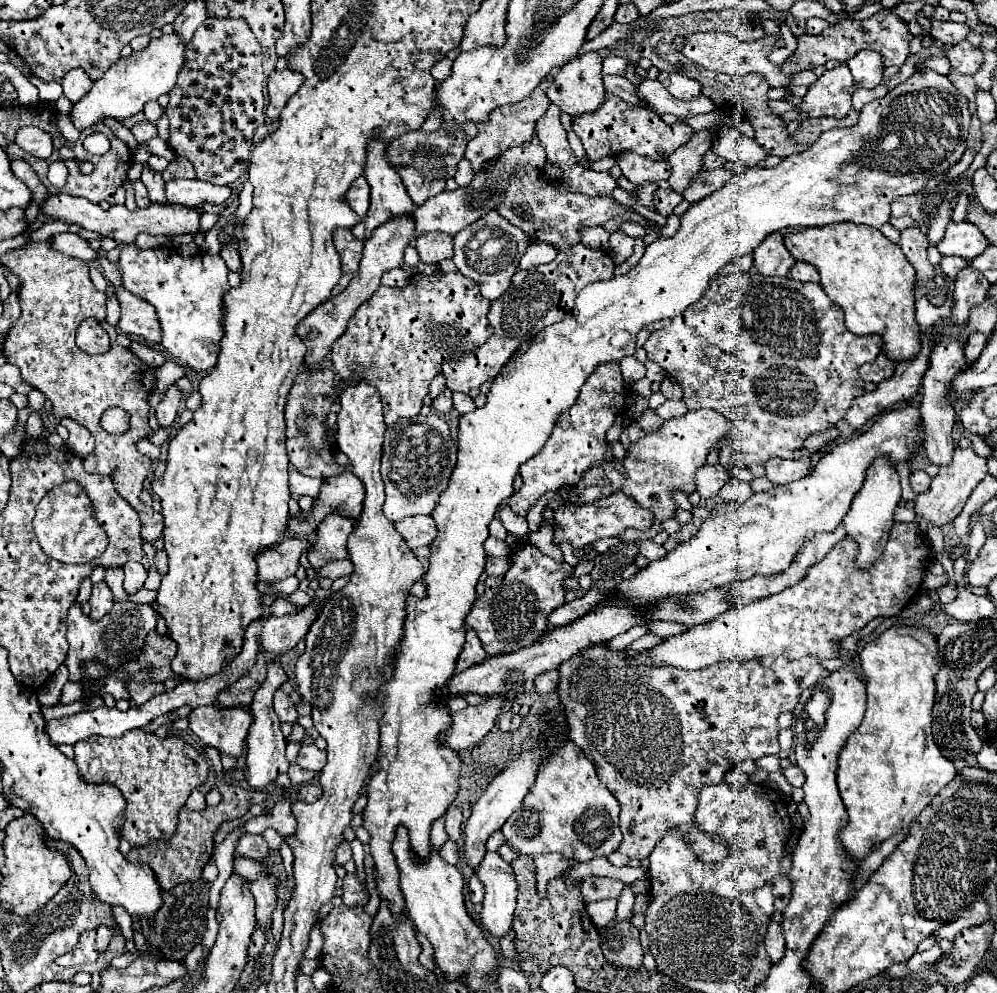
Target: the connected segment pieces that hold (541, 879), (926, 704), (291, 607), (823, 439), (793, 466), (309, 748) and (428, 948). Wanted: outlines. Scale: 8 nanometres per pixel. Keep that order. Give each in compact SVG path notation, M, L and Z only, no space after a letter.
M541 854L535 858L535 864L537 864L537 888L541 893L546 892L547 882L557 876L555 872L561 872L573 866L573 862L563 858L561 854Z
M893 624L879 638L865 644L859 654L861 674L865 680L867 710L859 728L845 740L837 760L837 786L849 812L849 826L841 830L841 842L855 858L865 858L879 840L887 840L903 826L911 824L917 814L949 784L957 770L937 748L931 734L931 710L935 704L935 676L941 668L937 636L929 628Z
M277 598L275 602L273 602L273 606L271 606L271 612L275 614L275 616L287 616L289 612L297 612L301 606L297 606L297 604L293 604L293 602L287 602L287 600L283 600L283 598Z
M831 428L831 430L825 430L821 434L813 434L809 436L809 440L805 440L805 448L809 450L809 454L815 454L815 452L821 452L831 440L835 440L839 436L839 430L837 428Z
M803 454L799 460L783 460L783 458L769 458L765 462L767 478L773 484L789 484L793 480L801 480L801 476L809 474L809 456Z
M301 744L301 750L297 754L297 764L305 770L319 772L325 766L325 750L319 750L315 744Z
M417 932L417 938L421 938L421 948L423 948L423 952L421 952L421 964L423 964L427 970L435 970L435 960L433 960L433 946L431 946L431 942L429 942L423 934L419 934L419 932Z

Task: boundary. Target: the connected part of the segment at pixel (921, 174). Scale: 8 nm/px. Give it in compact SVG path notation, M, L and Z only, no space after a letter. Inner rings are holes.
M919 70L917 76L911 76L883 98L865 104L859 112L859 122L853 128L825 132L809 150L781 160L781 164L775 168L751 168L735 174L723 188L691 204L689 210L681 216L681 228L675 232L675 236L649 244L639 264L627 274L585 286L577 296L579 314L573 320L547 326L541 334L529 340L527 350L521 346L495 376L487 394L487 404L481 410L461 416L457 466L453 468L449 486L439 496L437 508L431 514L437 524L437 536L433 544L429 544L429 570L421 578L427 586L427 594L425 598L417 598L407 592L403 638L395 648L393 676L379 688L379 694L375 696L383 708L383 718L379 720L379 770L367 782L369 802L363 810L363 828L371 836L369 848L375 860L375 888L379 898L389 902L389 908L397 920L401 920L401 914L407 910L403 892L399 888L399 868L391 850L395 830L405 826L413 854L421 862L429 860L431 826L447 812L459 792L461 756L457 750L441 744L439 740L441 732L451 726L451 714L437 690L443 688L453 676L457 656L465 644L463 624L477 598L475 586L483 574L487 558L483 550L483 542L489 536L487 526L495 518L499 506L513 494L513 478L519 472L519 466L543 448L553 430L555 418L577 400L579 388L585 384L587 376L599 362L619 362L625 356L633 356L635 334L645 324L673 318L697 302L707 290L709 278L713 278L735 256L751 254L753 248L759 246L771 232L783 232L785 228L799 226L825 226L835 222L855 222L881 228L879 222L883 224L891 218L893 198L919 192L931 176L951 168L961 160L969 122L971 114L967 108L967 98L961 96L961 92L951 84L949 76L941 76L933 70Z

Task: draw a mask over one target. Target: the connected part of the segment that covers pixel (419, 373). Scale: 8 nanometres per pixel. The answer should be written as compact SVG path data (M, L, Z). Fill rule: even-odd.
M435 272L431 276L415 274L405 288L379 286L377 292L357 308L343 336L333 342L331 356L335 370L343 380L359 378L361 374L361 378L379 390L387 426L393 426L399 418L413 418L419 414L423 398L429 394L433 376L441 372L441 364L457 358L459 352L471 352L489 340L493 334L487 320L489 306L491 304L481 296L477 282L461 276L459 272Z

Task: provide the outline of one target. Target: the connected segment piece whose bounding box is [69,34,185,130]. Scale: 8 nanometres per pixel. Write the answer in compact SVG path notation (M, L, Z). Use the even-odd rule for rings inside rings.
M177 34L161 36L157 40L151 40L151 44L141 50L133 52L129 58L117 60L105 76L101 76L87 96L83 96L77 104L73 104L69 118L77 130L85 130L93 124L103 122L105 118L117 118L125 120L129 116L135 116L143 110L143 106L151 100L157 100L161 94L171 92L173 84L177 82L177 74L183 68L183 52L185 44Z

